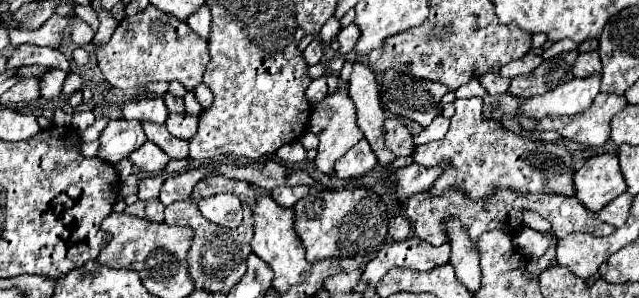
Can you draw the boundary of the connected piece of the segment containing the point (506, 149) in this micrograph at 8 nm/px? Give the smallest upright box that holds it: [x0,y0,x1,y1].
[413,99,573,201]

